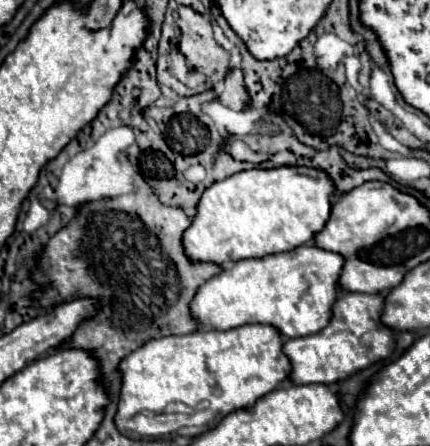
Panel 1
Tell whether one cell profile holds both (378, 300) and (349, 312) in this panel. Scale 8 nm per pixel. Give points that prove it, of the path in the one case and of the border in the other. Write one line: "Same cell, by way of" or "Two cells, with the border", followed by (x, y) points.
Same cell, by way of (356, 299)

